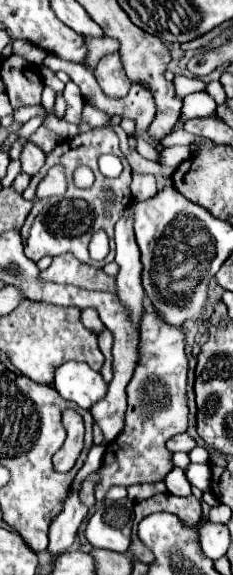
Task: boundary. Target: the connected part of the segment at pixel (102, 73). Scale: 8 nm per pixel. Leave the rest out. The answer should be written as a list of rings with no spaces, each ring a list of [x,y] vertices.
[[[111,54],[111,56],[105,56],[103,60],[99,60],[99,64],[93,72],[95,72],[95,78],[97,78],[101,90],[107,96],[113,96],[113,98],[127,96],[127,92],[131,88],[131,80],[127,78],[127,74],[121,66],[119,54]]]

